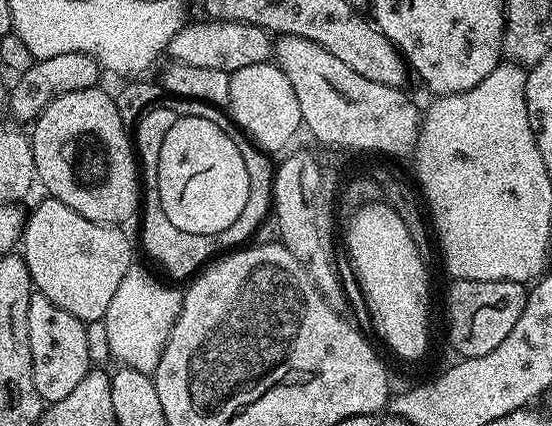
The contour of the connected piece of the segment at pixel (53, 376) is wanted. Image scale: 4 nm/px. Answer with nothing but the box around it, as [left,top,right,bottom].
[27,293,91,404]

